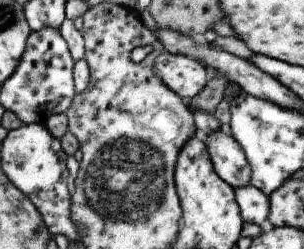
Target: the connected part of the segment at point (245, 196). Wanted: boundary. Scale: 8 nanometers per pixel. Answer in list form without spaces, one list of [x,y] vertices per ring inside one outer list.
[[[250,183],[234,189],[234,196],[244,221],[268,229],[269,198]]]

